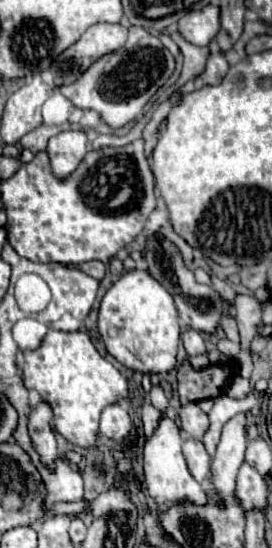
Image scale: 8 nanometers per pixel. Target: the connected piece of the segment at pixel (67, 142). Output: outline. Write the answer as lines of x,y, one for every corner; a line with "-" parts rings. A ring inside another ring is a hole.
61,131
53,139
49,139
47,155
53,175
61,181
67,179
77,169
87,149
87,137
83,131

